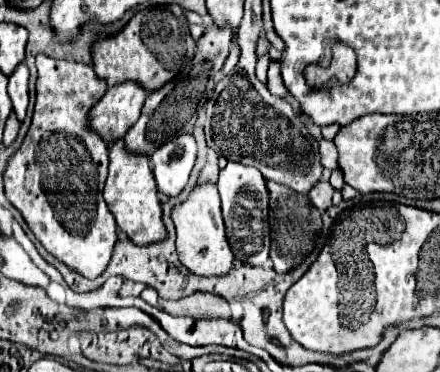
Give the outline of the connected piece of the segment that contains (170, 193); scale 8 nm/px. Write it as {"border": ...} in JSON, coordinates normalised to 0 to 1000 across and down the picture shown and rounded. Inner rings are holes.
{"border":[[[416,358],[393,379],[380,379],[343,417],[343,449],[361,513],[380,530],[398,530],[425,497],[430,465],[443,444],[448,390],[439,363]]]}

